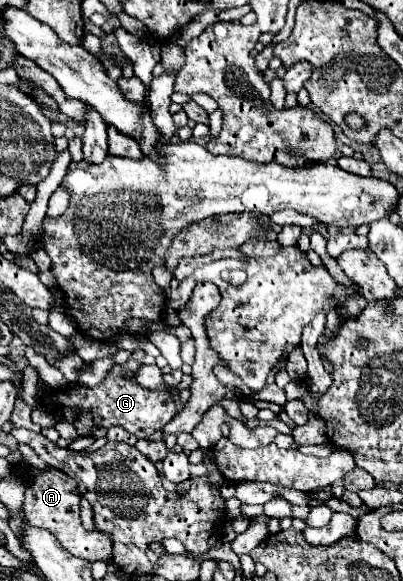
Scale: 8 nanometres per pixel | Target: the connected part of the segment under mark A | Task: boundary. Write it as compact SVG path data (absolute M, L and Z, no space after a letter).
M22 464L22 472L20 472L22 480L28 482L26 488L26 496L24 496L24 516L26 520L36 526L36 528L44 528L48 532L52 532L56 536L56 540L74 556L96 562L96 560L108 560L112 556L112 542L106 534L98 534L98 532L88 532L82 526L80 520L80 500L82 494L76 486L76 480L70 478L68 474L64 474L62 470L50 468L50 470L36 470L32 466Z

